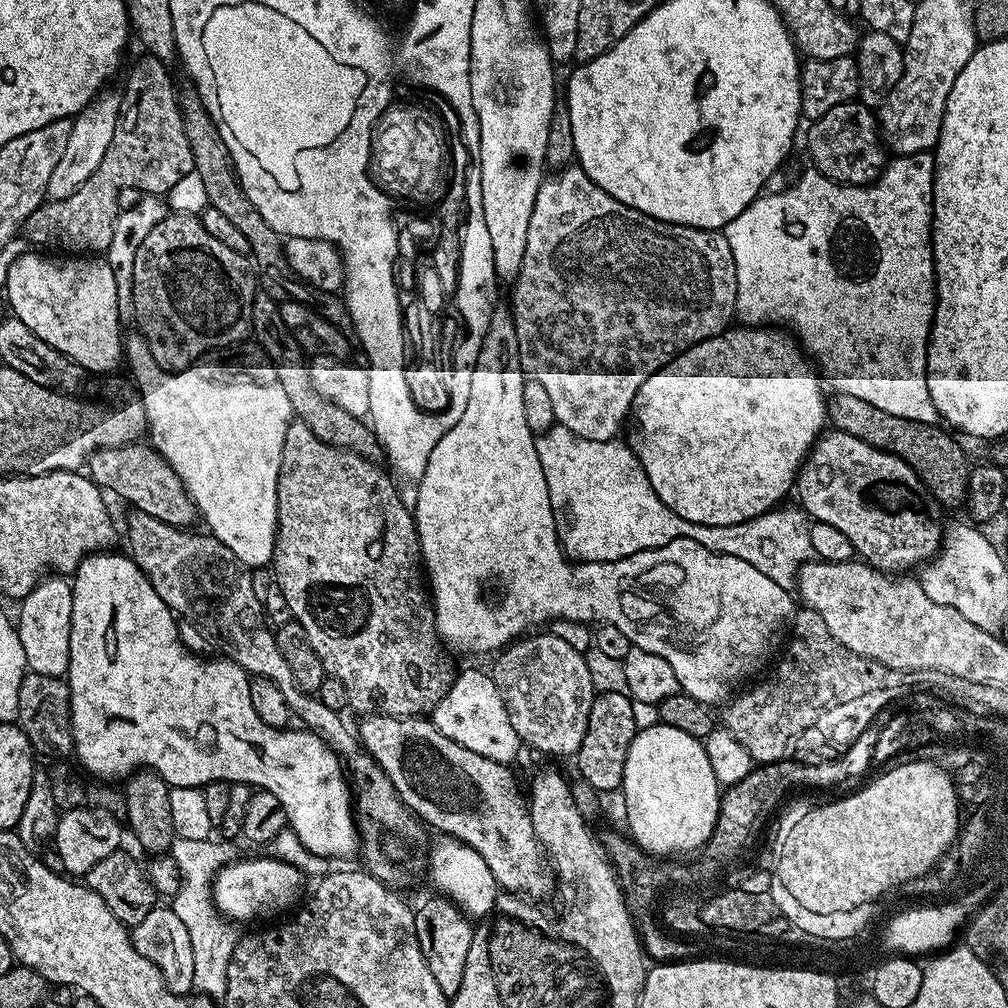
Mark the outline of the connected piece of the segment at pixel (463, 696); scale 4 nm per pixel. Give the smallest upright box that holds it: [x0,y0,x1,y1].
[430,668,522,764]

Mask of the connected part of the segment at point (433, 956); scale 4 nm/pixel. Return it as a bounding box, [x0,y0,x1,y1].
[415,894,474,998]

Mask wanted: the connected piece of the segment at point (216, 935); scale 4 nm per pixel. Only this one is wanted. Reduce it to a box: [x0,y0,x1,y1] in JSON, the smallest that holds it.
[170,838,238,998]

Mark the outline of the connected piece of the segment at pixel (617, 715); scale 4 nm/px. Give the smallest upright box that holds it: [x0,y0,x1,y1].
[574,692,637,793]

